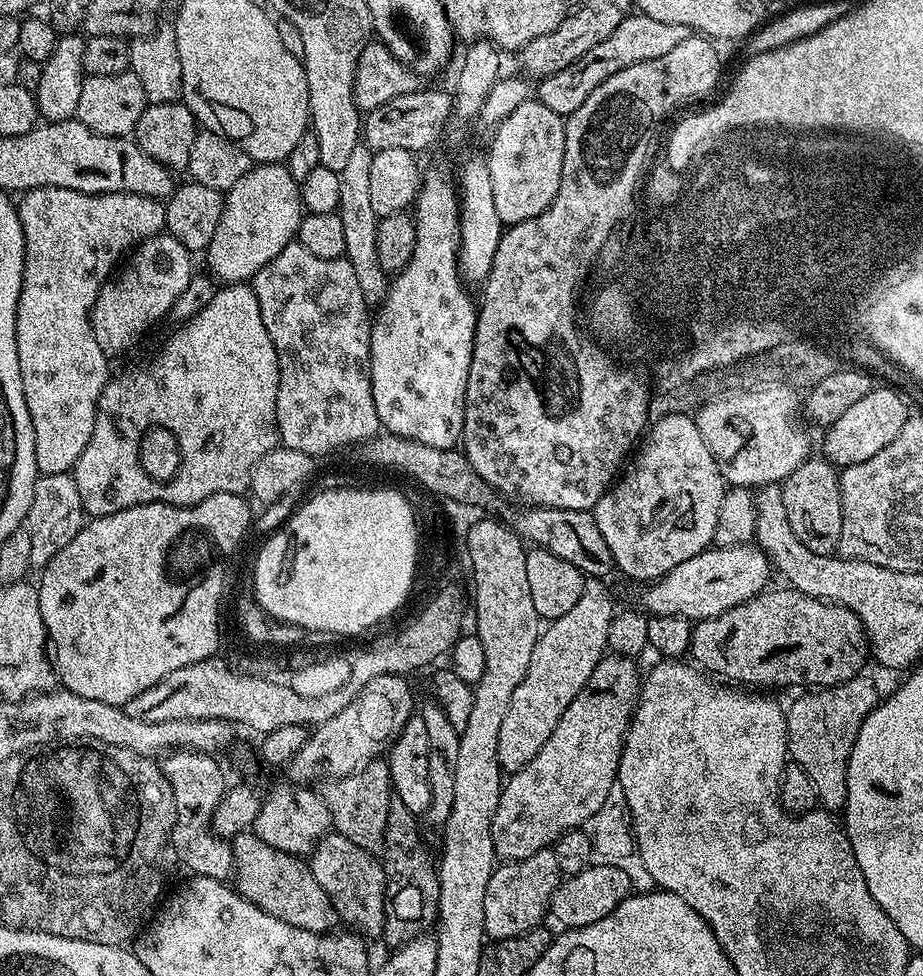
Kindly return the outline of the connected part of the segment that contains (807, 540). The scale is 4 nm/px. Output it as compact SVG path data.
M809 458L794 474L782 482L782 502L786 502L786 518L790 518L790 530L814 554L832 556L840 547L842 538L842 494L840 474L834 464L823 458Z

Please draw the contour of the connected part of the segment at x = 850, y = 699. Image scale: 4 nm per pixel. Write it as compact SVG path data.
M858 674L847 684L805 691L808 692L805 696L800 696L792 705L787 705L788 755L793 761L800 756L808 756L808 748L852 748L854 746L858 738L858 730L864 725L865 718L876 709L876 705L882 699L882 692L879 692L866 677L867 675Z

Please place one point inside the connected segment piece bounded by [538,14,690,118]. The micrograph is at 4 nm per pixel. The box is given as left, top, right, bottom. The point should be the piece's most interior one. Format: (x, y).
(638, 38)

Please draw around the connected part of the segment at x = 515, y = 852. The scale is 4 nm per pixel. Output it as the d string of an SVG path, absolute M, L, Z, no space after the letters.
M605 654L598 666L594 666L594 674L590 674L586 686L582 686L574 702L570 702L566 714L558 718L558 726L554 726L554 734L550 734L546 746L542 746L522 770L512 772L509 780L507 777L503 781L492 819L494 850L501 861L530 858L530 854L552 848L558 837L587 825L588 819L602 805L609 803L611 796L608 795L614 792L617 783L616 772L620 769L624 738L640 699L642 672L636 669L636 664L630 656Z

